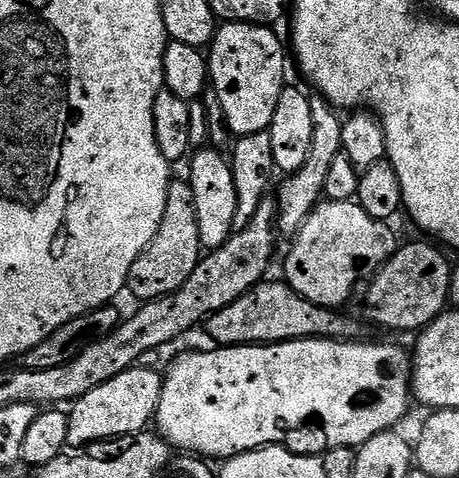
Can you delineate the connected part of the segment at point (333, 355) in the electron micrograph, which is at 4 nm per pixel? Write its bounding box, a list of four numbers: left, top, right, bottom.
[155,338,411,462]

